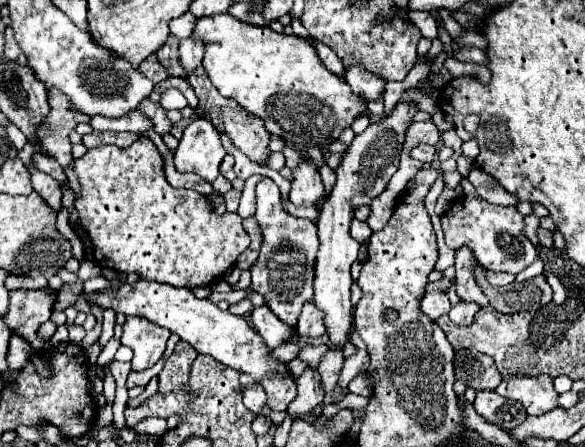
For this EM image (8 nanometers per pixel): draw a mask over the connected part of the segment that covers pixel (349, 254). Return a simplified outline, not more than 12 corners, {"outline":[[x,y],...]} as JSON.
{"outline":[[398,103],[356,135],[318,217],[314,303],[332,347],[348,343],[356,205],[398,169],[416,115]]}

